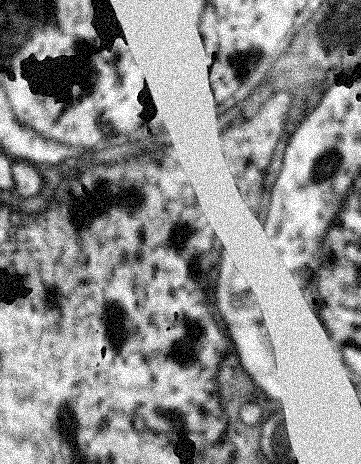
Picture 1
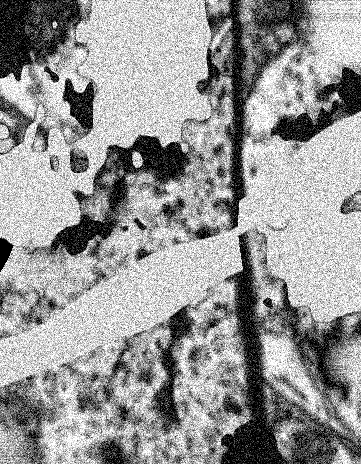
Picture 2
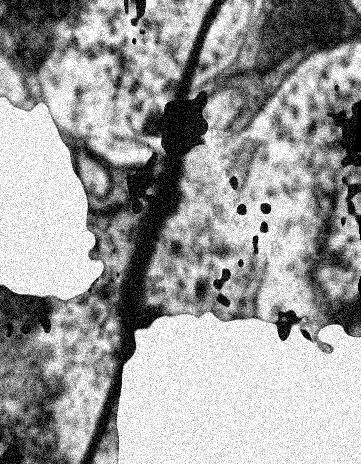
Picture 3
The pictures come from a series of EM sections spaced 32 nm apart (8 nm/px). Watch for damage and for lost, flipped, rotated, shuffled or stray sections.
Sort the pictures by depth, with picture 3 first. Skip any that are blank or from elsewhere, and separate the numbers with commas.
3, 2, 1

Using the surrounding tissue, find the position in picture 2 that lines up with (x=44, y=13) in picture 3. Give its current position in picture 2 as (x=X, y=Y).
(x=55, y=8)

